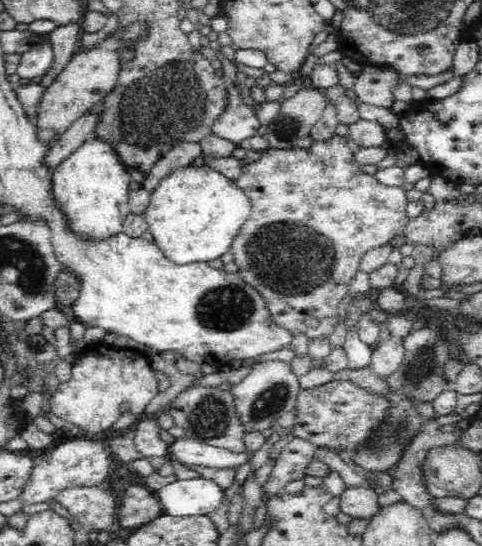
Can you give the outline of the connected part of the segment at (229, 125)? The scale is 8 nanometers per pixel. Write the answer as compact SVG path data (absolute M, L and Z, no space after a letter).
M231 82L231 85L226 87L225 111L218 116L212 127L213 134L238 145L243 139L253 137L263 130L263 126L256 117L256 111L254 109L235 111L235 109L239 109L239 105L243 105L241 91Z

